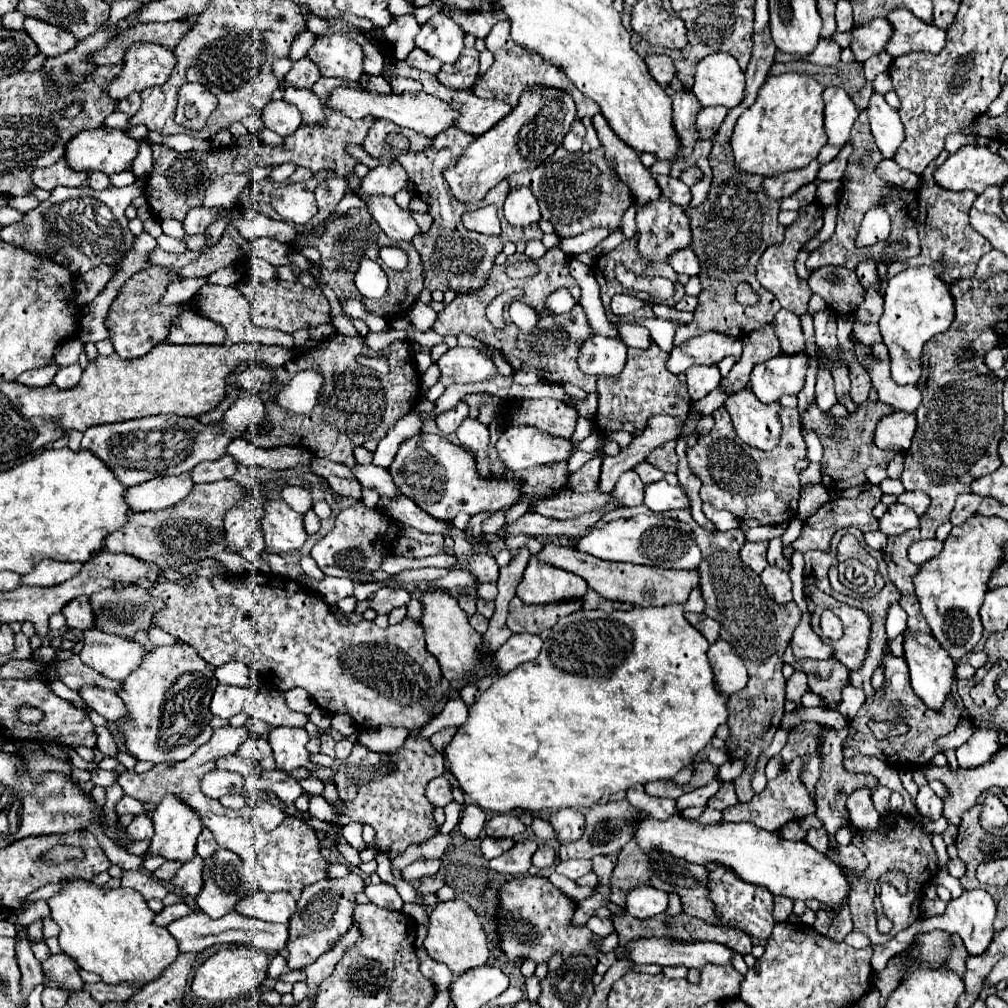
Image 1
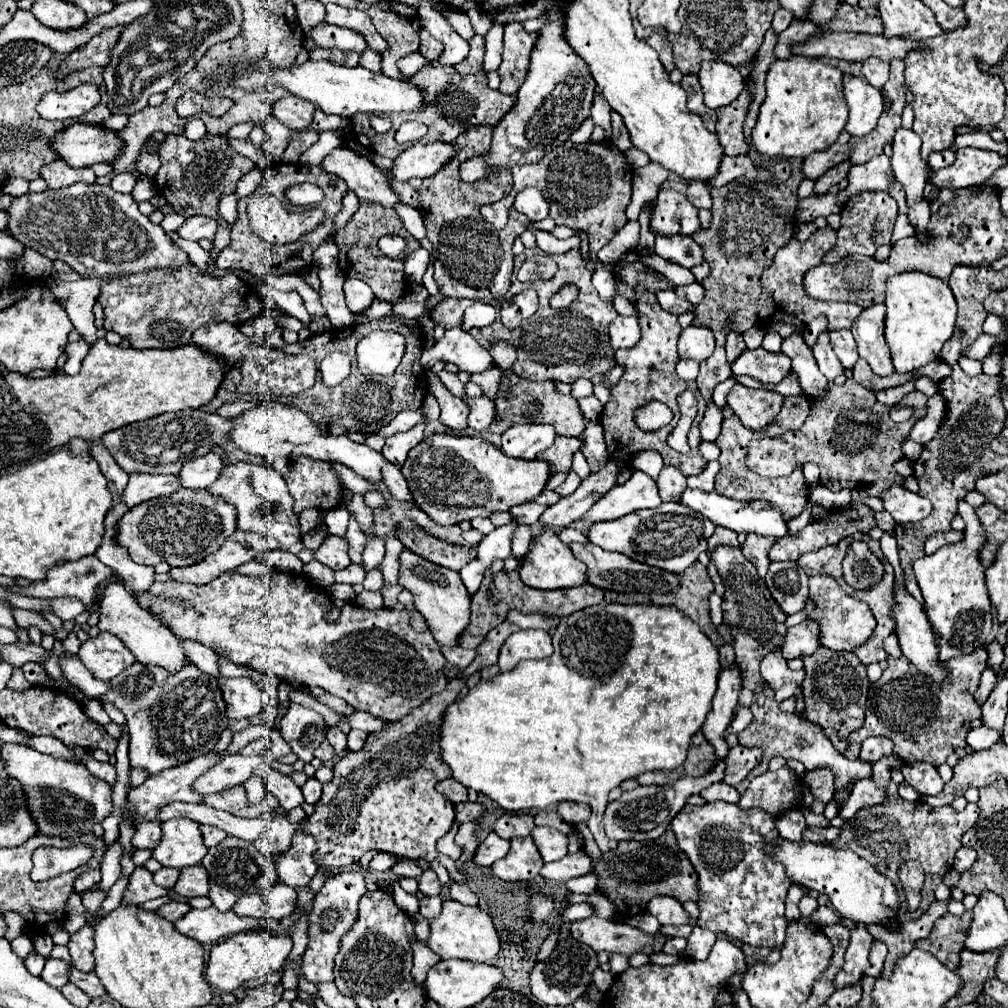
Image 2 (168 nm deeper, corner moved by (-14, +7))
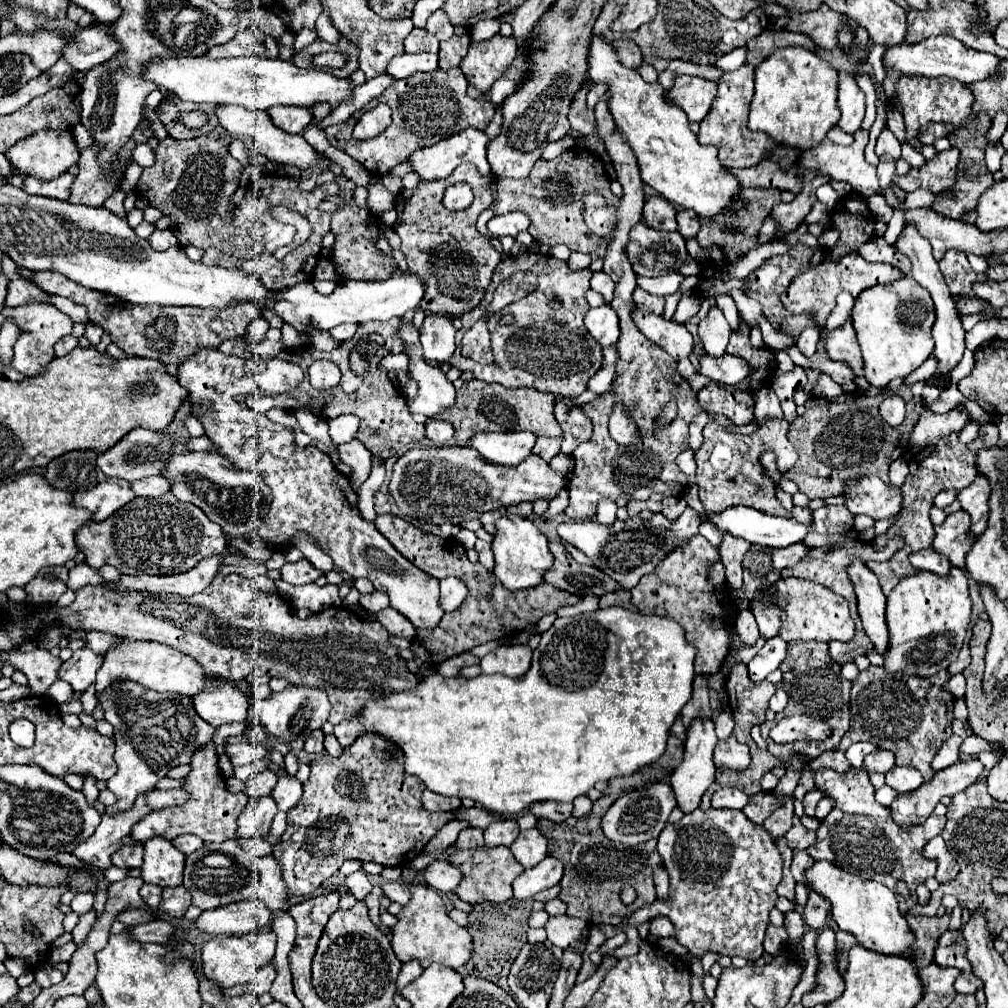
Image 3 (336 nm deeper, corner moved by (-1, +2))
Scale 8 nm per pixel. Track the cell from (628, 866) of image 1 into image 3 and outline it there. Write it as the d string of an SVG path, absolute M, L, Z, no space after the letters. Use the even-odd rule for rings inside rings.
M604 795L600 797L598 801L594 801L594 807L592 807L592 813L586 817L586 819L576 819L576 817L570 817L566 823L552 823L548 819L538 819L536 827L546 835L548 839L548 855L552 857L558 857L562 863L564 863L564 877L562 881L558 883L560 885L560 895L558 899L562 899L568 909L566 909L566 915L570 917L578 917L578 919L584 919L588 925L618 925L618 921L624 917L624 915L632 915L636 909L644 907L644 905L650 905L656 901L656 889L654 889L654 881L652 881L652 871L656 867L662 865L662 859L656 851L656 841L646 841L646 843L640 843L640 845L634 845L634 847L628 847L628 845L618 845L614 841L610 841L604 833L602 833L602 827L600 827L600 821L602 821L602 813L606 813L606 809L618 799L620 795ZM624 885L630 885L636 889L638 893L638 899L632 903L632 905L624 905L620 901L620 891Z

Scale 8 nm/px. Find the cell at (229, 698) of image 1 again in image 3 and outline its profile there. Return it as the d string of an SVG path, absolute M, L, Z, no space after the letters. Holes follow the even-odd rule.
M210 679L206 683L206 689L198 693L192 703L198 717L202 717L212 727L246 721L248 715L246 695L222 679Z

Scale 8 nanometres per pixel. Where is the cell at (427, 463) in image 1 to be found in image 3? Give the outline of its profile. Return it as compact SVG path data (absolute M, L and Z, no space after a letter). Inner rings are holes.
M414 447L406 451L394 465L390 481L390 495L398 509L414 519L432 525L454 523L460 525L468 519L478 519L484 511L494 511L522 501L554 499L568 483L564 473L550 469L538 455L528 455L516 467L504 467L486 461L472 447Z

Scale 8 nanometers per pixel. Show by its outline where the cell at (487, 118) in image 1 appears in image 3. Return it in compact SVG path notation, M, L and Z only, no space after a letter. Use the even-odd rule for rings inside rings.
M454 67L450 71L436 69L434 73L416 73L412 77L394 81L376 99L376 103L386 103L392 109L392 125L388 125L386 131L382 131L380 135L366 139L366 141L352 139L352 129L358 123L360 115L366 109L372 109L372 107L364 107L364 109L356 111L346 123L326 127L324 129L326 139L332 147L344 151L352 159L356 159L360 165L364 165L364 169L368 169L368 173L386 175L386 173L390 173L390 169L394 165L408 161L410 153L414 153L418 149L430 147L466 127L484 129L488 125L488 121L494 115L494 107L490 103L470 99L466 95L466 87L468 87L468 81L466 81L464 73L460 71L460 67Z

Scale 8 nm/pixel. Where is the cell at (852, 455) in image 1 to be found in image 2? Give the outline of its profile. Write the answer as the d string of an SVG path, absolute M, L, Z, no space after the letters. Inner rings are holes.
M847 380L843 388L833 386L827 396L811 400L811 414L797 432L787 432L781 438L761 438L749 442L747 466L765 478L789 476L797 464L815 462L821 468L821 484L833 492L841 488L855 488L877 480L895 480L893 462L899 460L901 444L909 428L925 414L927 396L921 392L907 394L897 408L911 408L913 416L907 422L893 422L889 408L875 400L875 394L863 386Z

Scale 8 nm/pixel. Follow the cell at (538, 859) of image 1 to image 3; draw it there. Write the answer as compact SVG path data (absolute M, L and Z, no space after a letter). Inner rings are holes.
M526 829L520 831L516 841L510 845L510 851L518 863L522 863L524 867L532 867L548 855L548 843L538 829Z

